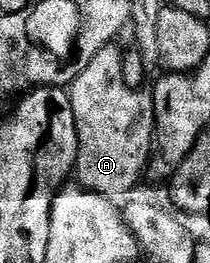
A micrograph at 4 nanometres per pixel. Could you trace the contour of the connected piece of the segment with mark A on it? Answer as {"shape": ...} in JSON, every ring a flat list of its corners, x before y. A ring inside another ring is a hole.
{"shape":[[80,74,68,87,69,99,71,100,71,108,75,112,75,124,77,125,77,164,75,167,75,178,84,189,94,190,96,194,106,196,118,196,117,194,125,194,128,190,133,190,137,186,137,181,143,178,147,167,151,161,151,155,155,150,155,127,153,124,153,100,152,97,145,95,142,91,128,92,119,85,111,85,110,87,101,86,102,82,97,81,94,74]]}

